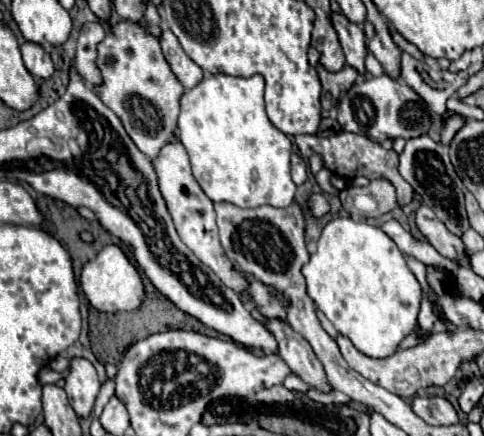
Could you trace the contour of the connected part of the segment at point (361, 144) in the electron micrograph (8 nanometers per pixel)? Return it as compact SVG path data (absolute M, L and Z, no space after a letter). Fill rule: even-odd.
M338 131L338 133L332 133L328 137L322 137L322 135L298 135L294 137L298 149L300 149L300 155L302 157L312 157L314 153L320 153L322 155L322 161L324 161L324 167L330 169L334 175L338 177L344 177L344 179L354 179L358 175L364 175L368 179L378 179L378 177L386 177L388 181L392 181L398 189L398 203L400 205L406 205L412 201L414 197L414 189L408 181L402 179L402 175L398 173L398 155L394 151L386 151L380 143L364 137L364 135L356 135L356 133L348 133L348 131Z

